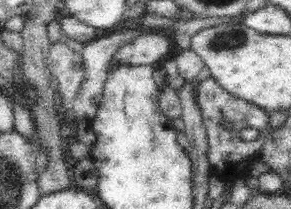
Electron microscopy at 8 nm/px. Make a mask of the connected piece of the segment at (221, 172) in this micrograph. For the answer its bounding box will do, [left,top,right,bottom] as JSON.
[194,76,272,183]

